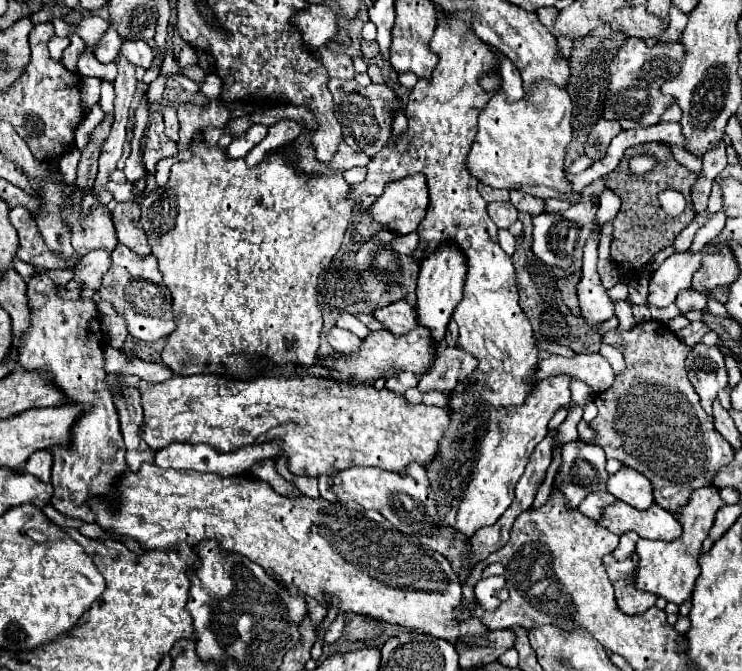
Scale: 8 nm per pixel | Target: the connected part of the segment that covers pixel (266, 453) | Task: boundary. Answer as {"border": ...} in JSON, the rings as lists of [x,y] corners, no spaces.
{"border":[[[265,441],[259,445],[245,445],[237,451],[229,451],[229,453],[219,453],[217,449],[213,449],[211,445],[193,445],[193,443],[171,443],[165,449],[155,451],[155,465],[163,467],[163,469],[193,469],[199,473],[219,473],[223,477],[233,477],[233,475],[241,475],[245,471],[249,471],[255,463],[269,459],[269,457],[277,457],[281,453],[281,441]]]}

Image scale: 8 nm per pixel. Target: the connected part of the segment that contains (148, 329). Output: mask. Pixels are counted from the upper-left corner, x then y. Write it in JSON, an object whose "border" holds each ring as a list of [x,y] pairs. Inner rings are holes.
{"border":[[[117,247],[111,253],[111,267],[103,275],[99,295],[103,301],[109,301],[115,307],[115,311],[127,321],[129,335],[141,341],[155,341],[167,337],[175,329],[175,321],[171,315],[171,293],[163,285],[153,255],[141,257],[127,247]]]}

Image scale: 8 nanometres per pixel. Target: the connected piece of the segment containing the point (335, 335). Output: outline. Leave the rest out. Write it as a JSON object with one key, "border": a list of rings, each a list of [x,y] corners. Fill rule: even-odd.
{"border":[[[333,327],[333,329],[329,331],[329,343],[331,343],[331,347],[333,347],[337,353],[355,355],[355,353],[359,353],[359,349],[361,349],[361,345],[363,345],[363,339],[359,339],[359,337],[353,335],[351,331]]]}

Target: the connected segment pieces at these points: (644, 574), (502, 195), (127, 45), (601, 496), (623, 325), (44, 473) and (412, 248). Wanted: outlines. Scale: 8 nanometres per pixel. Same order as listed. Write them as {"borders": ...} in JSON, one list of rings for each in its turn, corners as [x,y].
{"borders":[[[[707,487],[707,489],[697,489],[691,495],[691,501],[687,503],[687,509],[679,513],[681,525],[683,525],[683,535],[677,541],[663,543],[663,541],[637,541],[637,555],[639,555],[639,565],[633,573],[633,585],[635,589],[655,593],[657,597],[663,597],[675,605],[681,605],[687,601],[693,593],[695,581],[701,573],[699,569],[699,553],[705,537],[709,535],[709,529],[715,523],[715,513],[719,507],[725,503],[719,497],[717,487]]],[[[479,185],[479,193],[483,195],[483,199],[487,201],[509,201],[509,191],[499,191],[499,189],[491,189],[489,185]]],[[[125,41],[121,55],[125,55],[137,67],[145,67],[145,69],[149,69],[153,61],[153,51],[147,41]]],[[[603,491],[603,493],[591,493],[591,497],[585,497],[585,501],[579,505],[585,509],[585,515],[599,521],[603,517],[603,511],[607,505],[613,505],[617,501],[617,497],[613,497],[611,493]]],[[[615,301],[615,315],[619,319],[619,331],[629,331],[637,325],[635,317],[633,317],[633,311],[631,311],[631,305],[627,305],[625,301]]],[[[41,449],[41,451],[35,451],[27,463],[25,463],[25,471],[35,475],[37,479],[49,483],[51,481],[51,463],[53,463],[53,457],[47,449]]],[[[411,233],[411,235],[401,235],[399,239],[395,239],[395,251],[401,255],[413,255],[419,247],[419,233]]]]}

